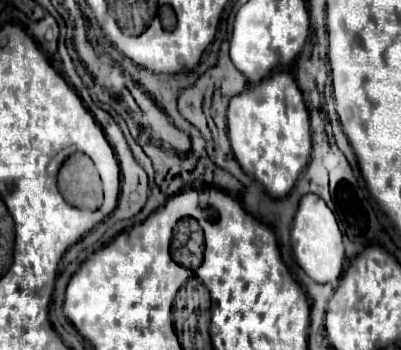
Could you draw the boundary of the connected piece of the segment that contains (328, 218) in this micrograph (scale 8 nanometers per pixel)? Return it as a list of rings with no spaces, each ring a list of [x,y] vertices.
[[[316,194],[302,196],[296,216],[294,216],[294,222],[292,222],[290,242],[292,242],[296,262],[314,282],[320,282],[320,284],[338,282],[340,272],[344,270],[342,232],[336,222],[336,216],[332,214],[332,210],[326,206],[326,202],[320,196],[316,196]]]

